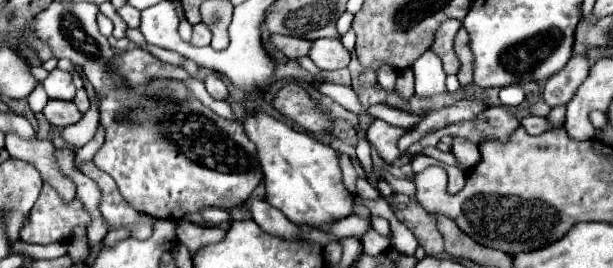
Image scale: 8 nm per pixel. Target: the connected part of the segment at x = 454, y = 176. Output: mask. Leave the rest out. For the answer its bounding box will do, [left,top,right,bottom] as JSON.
[444,166,466,194]

